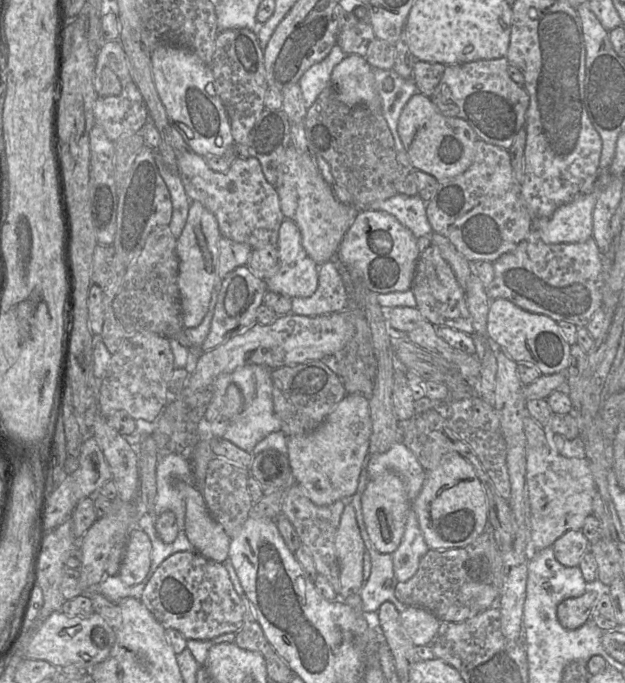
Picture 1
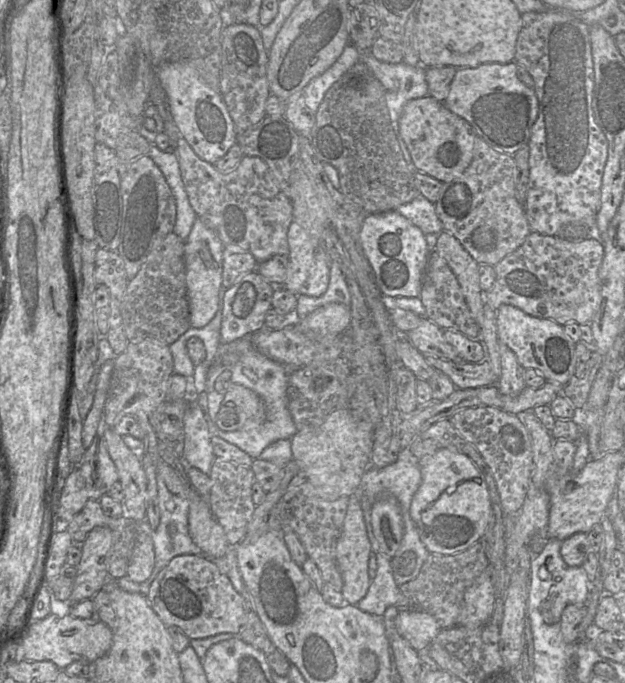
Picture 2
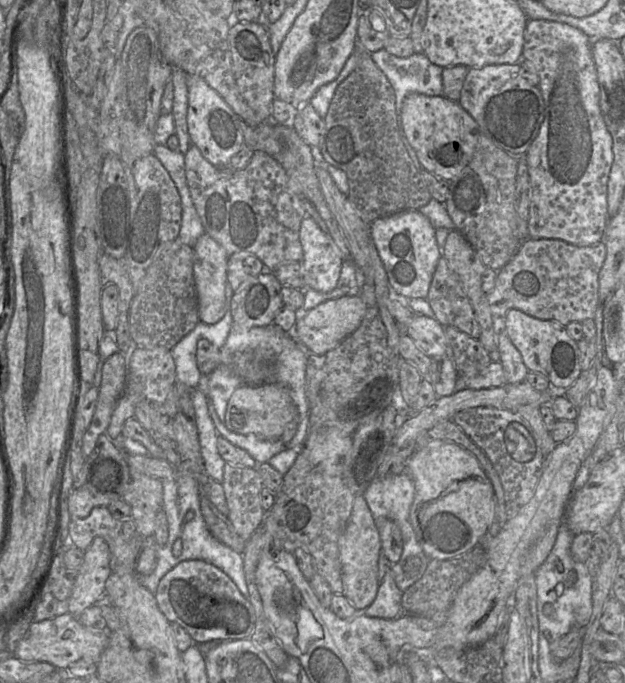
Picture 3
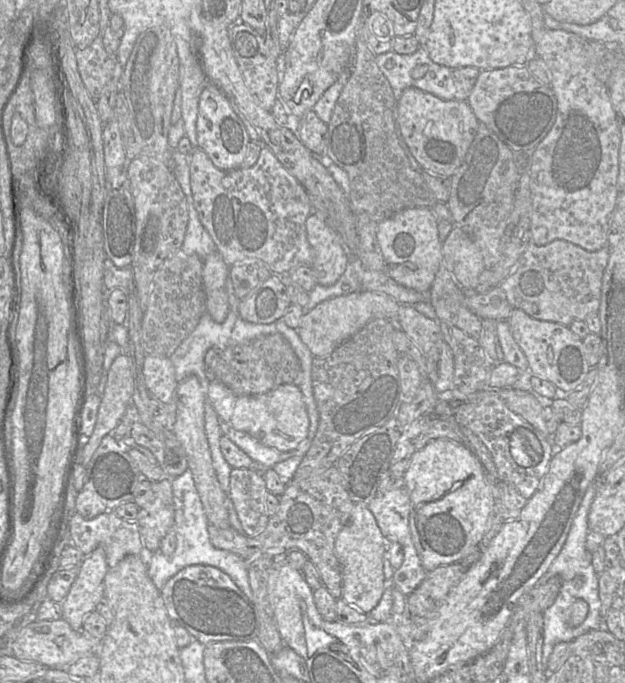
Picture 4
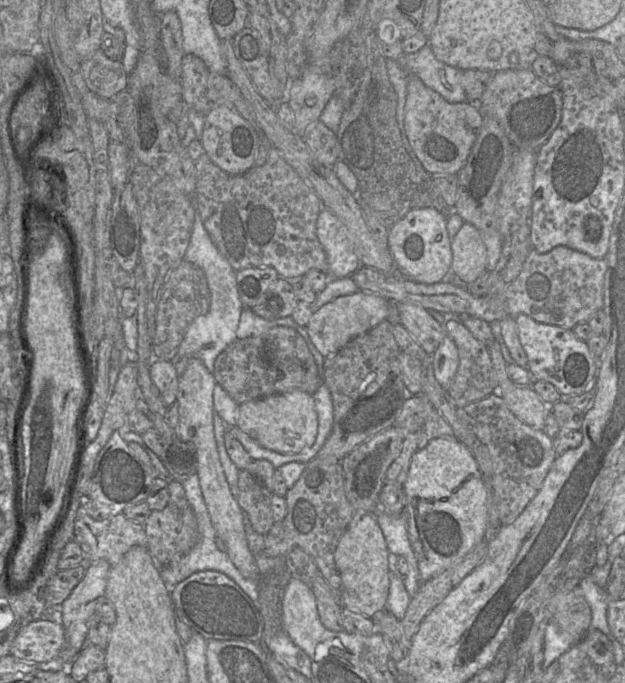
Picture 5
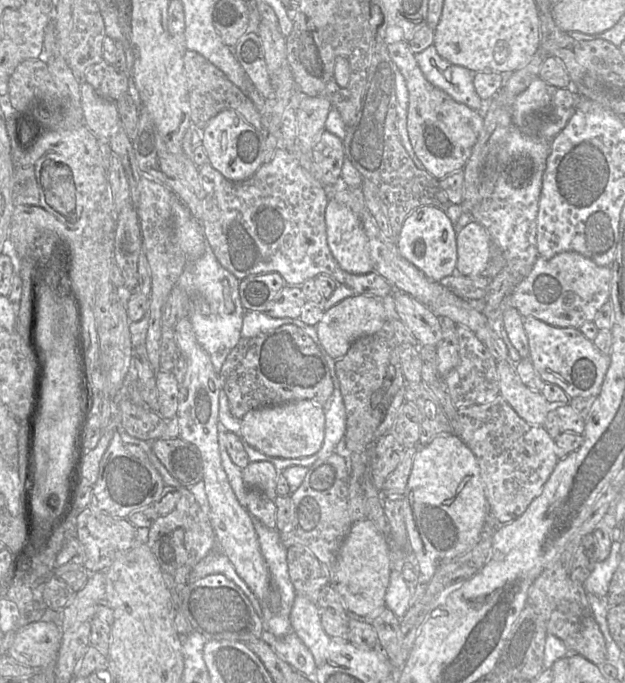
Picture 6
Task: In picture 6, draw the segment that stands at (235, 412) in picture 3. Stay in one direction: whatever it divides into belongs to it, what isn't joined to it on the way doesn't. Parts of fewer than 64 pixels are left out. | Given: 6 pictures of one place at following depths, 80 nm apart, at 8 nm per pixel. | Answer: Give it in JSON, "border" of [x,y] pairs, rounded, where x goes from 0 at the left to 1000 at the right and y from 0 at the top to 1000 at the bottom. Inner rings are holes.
{"border":[[[480,586],[400,600],[386,612],[384,624],[386,641],[418,663],[443,671],[485,671],[514,656],[520,608],[515,594],[494,586]]]}

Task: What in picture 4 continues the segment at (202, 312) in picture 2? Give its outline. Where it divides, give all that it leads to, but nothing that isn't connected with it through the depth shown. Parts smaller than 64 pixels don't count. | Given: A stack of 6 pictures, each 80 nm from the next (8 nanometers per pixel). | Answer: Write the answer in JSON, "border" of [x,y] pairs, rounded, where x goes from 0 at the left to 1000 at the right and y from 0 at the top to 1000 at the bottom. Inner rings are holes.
{"border":[[[347,367],[326,378],[323,410],[330,430],[330,457],[347,473],[355,473],[365,460],[365,406],[366,389]]]}

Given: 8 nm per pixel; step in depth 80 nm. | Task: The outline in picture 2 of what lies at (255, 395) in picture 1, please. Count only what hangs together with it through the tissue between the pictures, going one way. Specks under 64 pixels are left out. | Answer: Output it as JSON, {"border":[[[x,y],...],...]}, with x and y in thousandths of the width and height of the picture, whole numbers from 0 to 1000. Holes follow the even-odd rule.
{"border":[[[400,492],[386,493],[376,499],[371,499],[365,504],[355,504],[352,507],[350,524],[334,539],[330,552],[328,572],[333,580],[334,608],[334,611],[330,611],[330,615],[333,618],[338,638],[349,638],[365,649],[378,652],[382,657],[394,662],[406,673],[413,672],[419,662],[438,647],[451,643],[466,644],[466,641],[475,634],[475,627],[461,599],[459,568],[464,537],[456,537],[454,534],[414,515],[411,511],[408,511],[398,493]],[[374,562],[387,564],[406,572],[418,583],[422,590],[422,615],[419,618],[395,618],[386,630],[360,633],[352,630],[344,618],[360,578],[366,568]]]}

